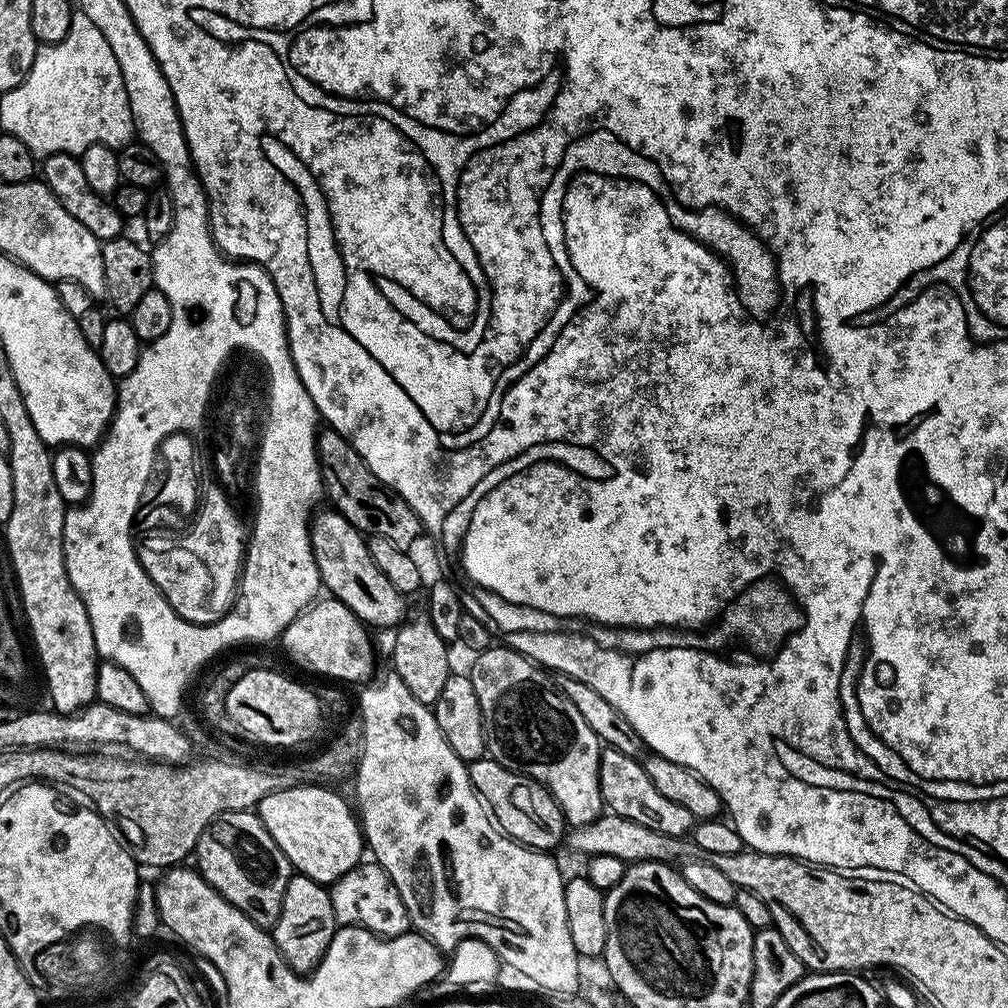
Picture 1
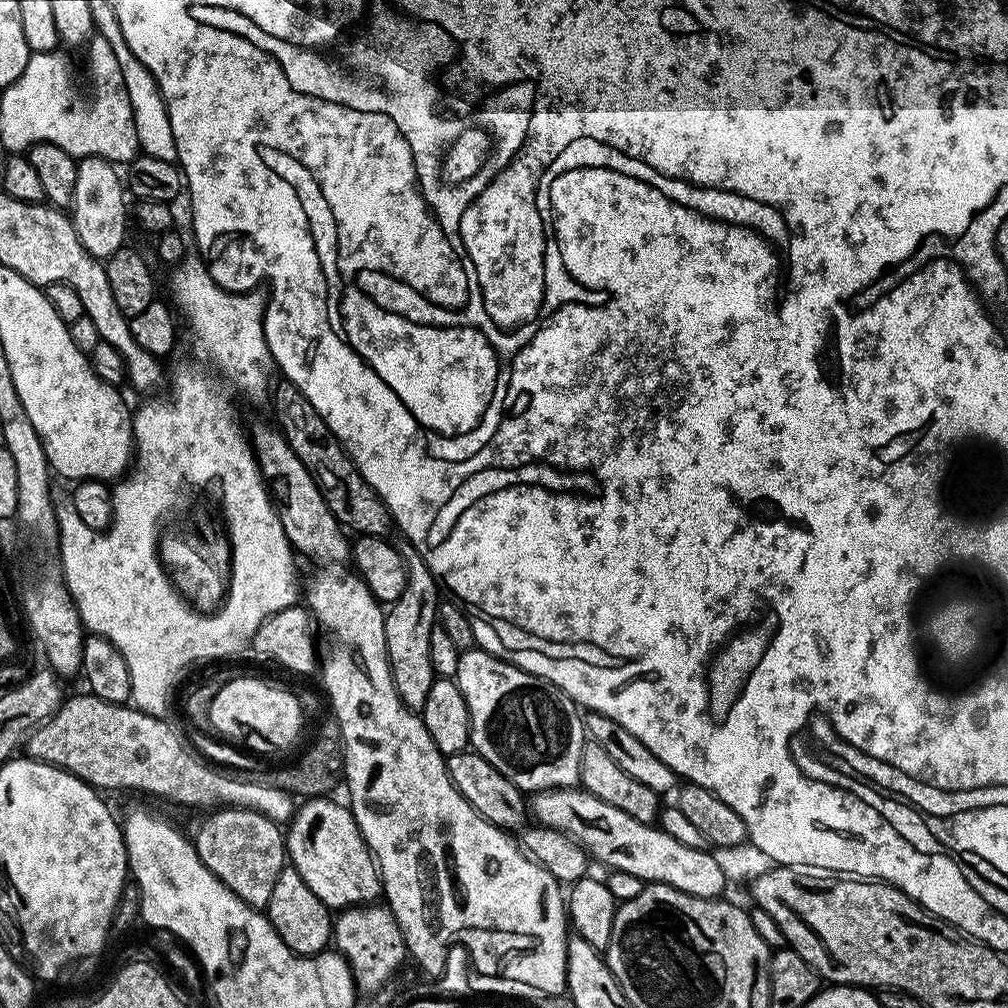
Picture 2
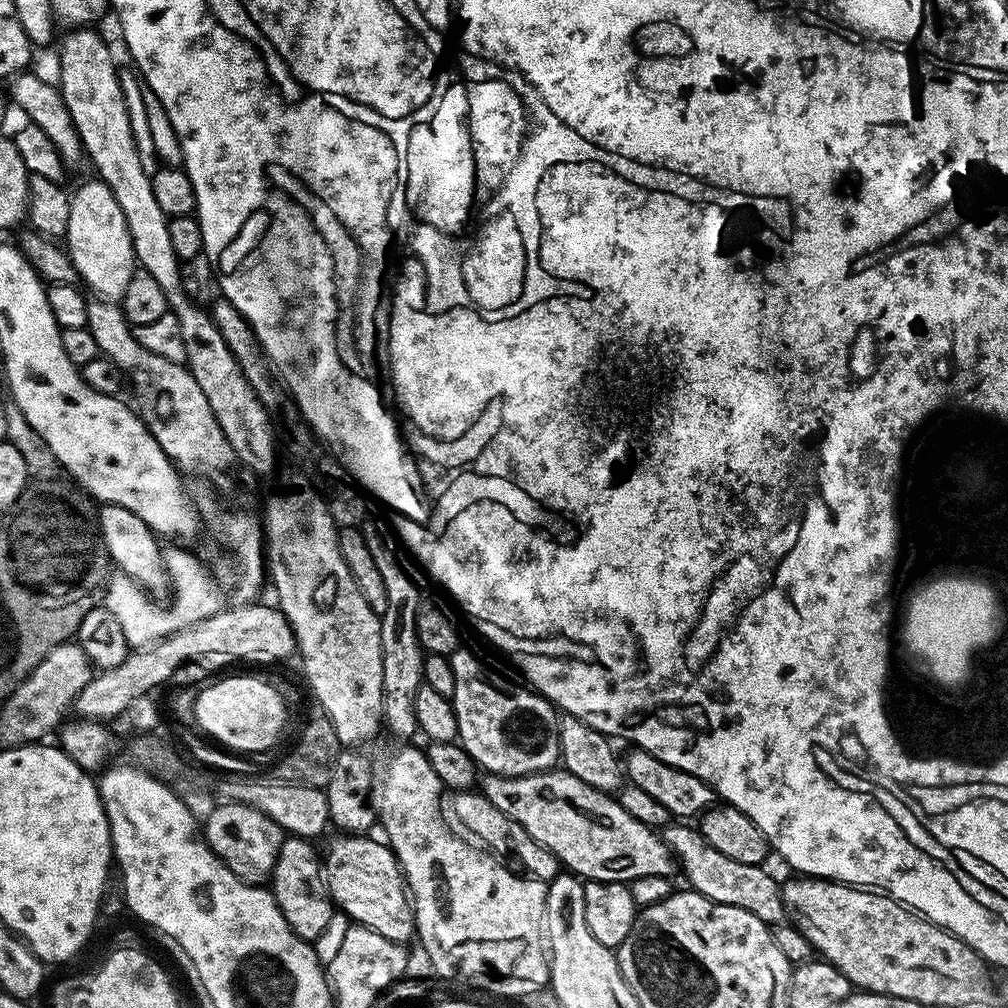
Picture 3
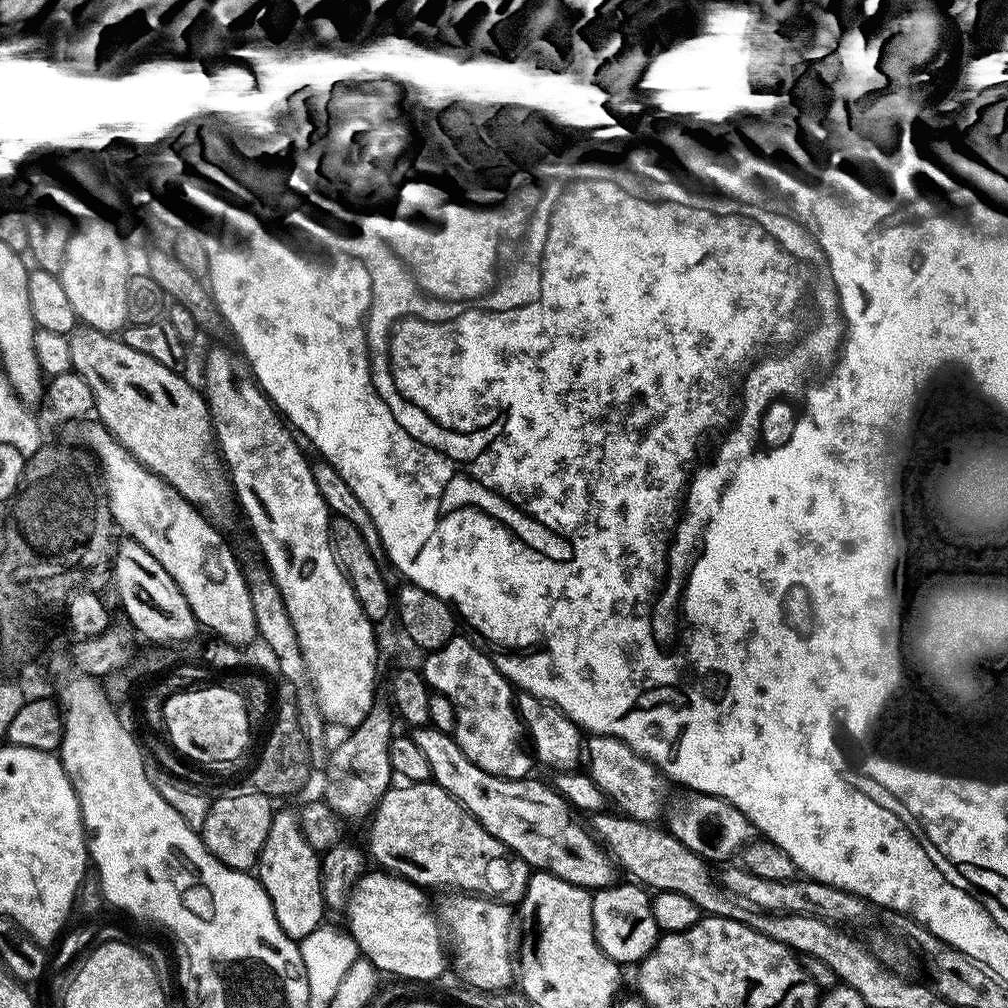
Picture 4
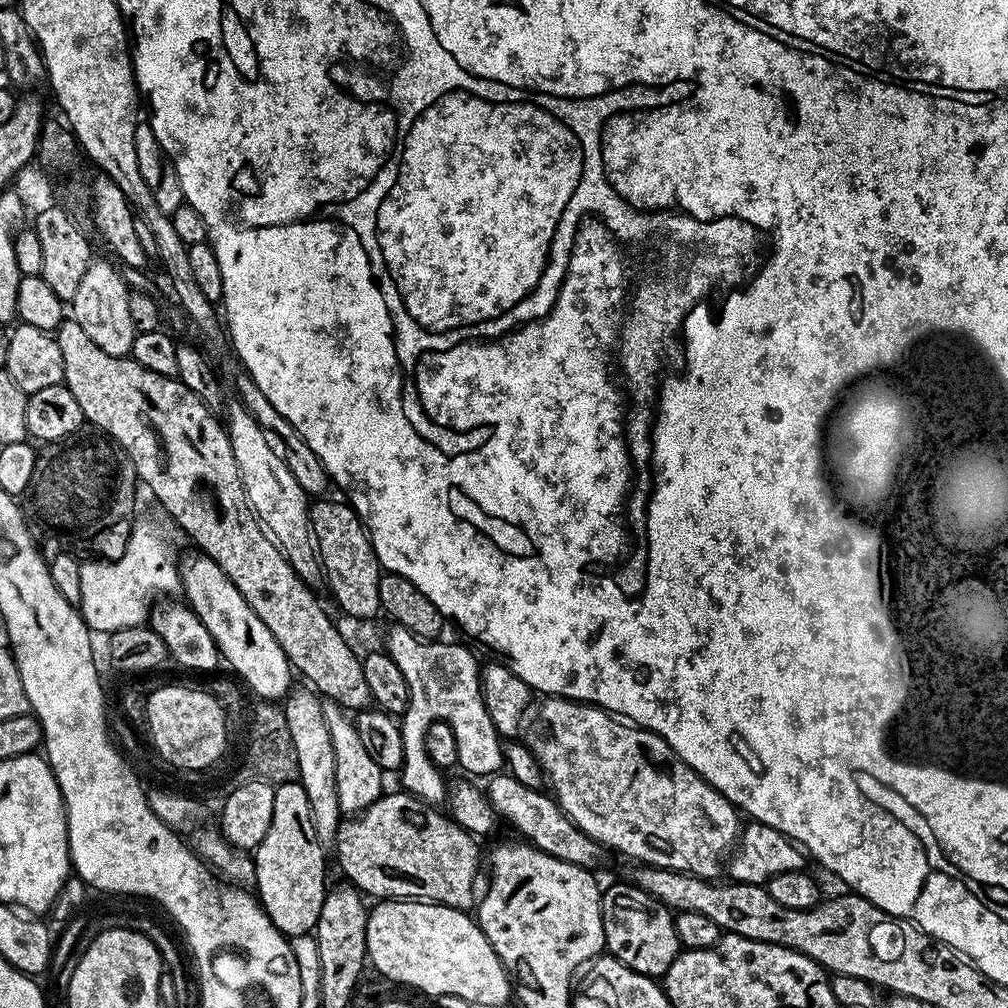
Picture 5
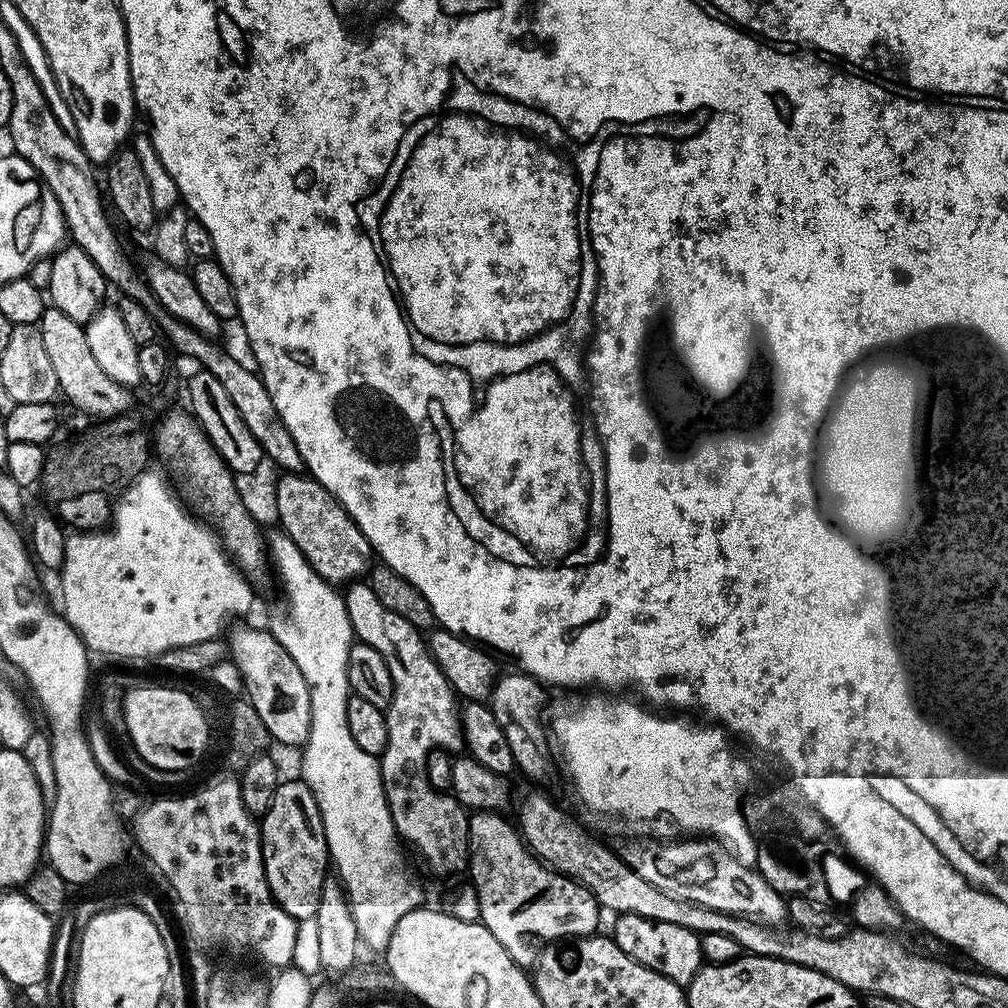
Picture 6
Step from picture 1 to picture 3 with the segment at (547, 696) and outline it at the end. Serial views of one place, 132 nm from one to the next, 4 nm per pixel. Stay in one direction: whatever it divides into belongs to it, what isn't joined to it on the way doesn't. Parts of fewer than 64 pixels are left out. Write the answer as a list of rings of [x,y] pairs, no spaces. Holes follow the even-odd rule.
[[[468,646],[453,652],[450,659],[454,670],[454,694],[450,699],[458,718],[458,740],[477,765],[485,773],[497,776],[529,776],[555,769],[560,760],[560,716],[556,705],[531,687],[515,684],[502,673],[495,672],[490,665],[483,664]]]

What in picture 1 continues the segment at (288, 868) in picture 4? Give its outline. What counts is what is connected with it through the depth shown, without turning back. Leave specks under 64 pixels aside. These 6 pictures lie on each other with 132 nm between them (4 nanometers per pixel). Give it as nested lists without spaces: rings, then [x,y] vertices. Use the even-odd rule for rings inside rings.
[[[293,874],[288,879],[286,894],[282,898],[282,914],[278,914],[278,922],[270,930],[285,962],[301,974],[315,970],[322,962],[337,927],[329,889],[309,876]]]

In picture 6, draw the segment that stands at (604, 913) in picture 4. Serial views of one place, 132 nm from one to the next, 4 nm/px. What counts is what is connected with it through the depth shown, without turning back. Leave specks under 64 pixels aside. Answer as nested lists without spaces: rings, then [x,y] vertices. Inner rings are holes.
[[[620,914],[615,920],[616,945],[642,966],[670,978],[675,984],[687,986],[705,963],[700,949],[700,936],[695,932],[686,930],[682,926],[674,926],[674,922],[658,922],[650,918],[642,918],[638,914]]]

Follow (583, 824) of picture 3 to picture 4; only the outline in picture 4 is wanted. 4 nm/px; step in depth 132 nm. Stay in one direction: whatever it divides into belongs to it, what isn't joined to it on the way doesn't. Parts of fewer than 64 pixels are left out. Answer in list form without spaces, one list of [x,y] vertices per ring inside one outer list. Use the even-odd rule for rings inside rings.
[[[431,726],[414,728],[411,729],[410,735],[414,742],[418,742],[422,752],[426,754],[431,779],[438,786],[442,786],[442,790],[446,790],[446,794],[450,794],[457,800],[478,823],[486,826],[486,830],[490,830],[490,834],[494,834],[494,838],[498,838],[498,842],[510,846],[510,850],[514,850],[514,854],[522,857],[527,862],[529,869],[552,872],[558,878],[562,878],[574,886],[589,890],[607,888],[608,885],[617,883],[618,868],[612,857],[605,852],[604,845],[592,835],[591,831],[585,825],[583,828],[576,821],[578,816],[572,805],[562,798],[562,794],[556,792],[551,783],[543,784],[540,780],[532,780],[533,778],[507,780],[504,776],[490,774],[474,762],[470,762],[470,758],[466,758],[455,735],[437,728]]]

